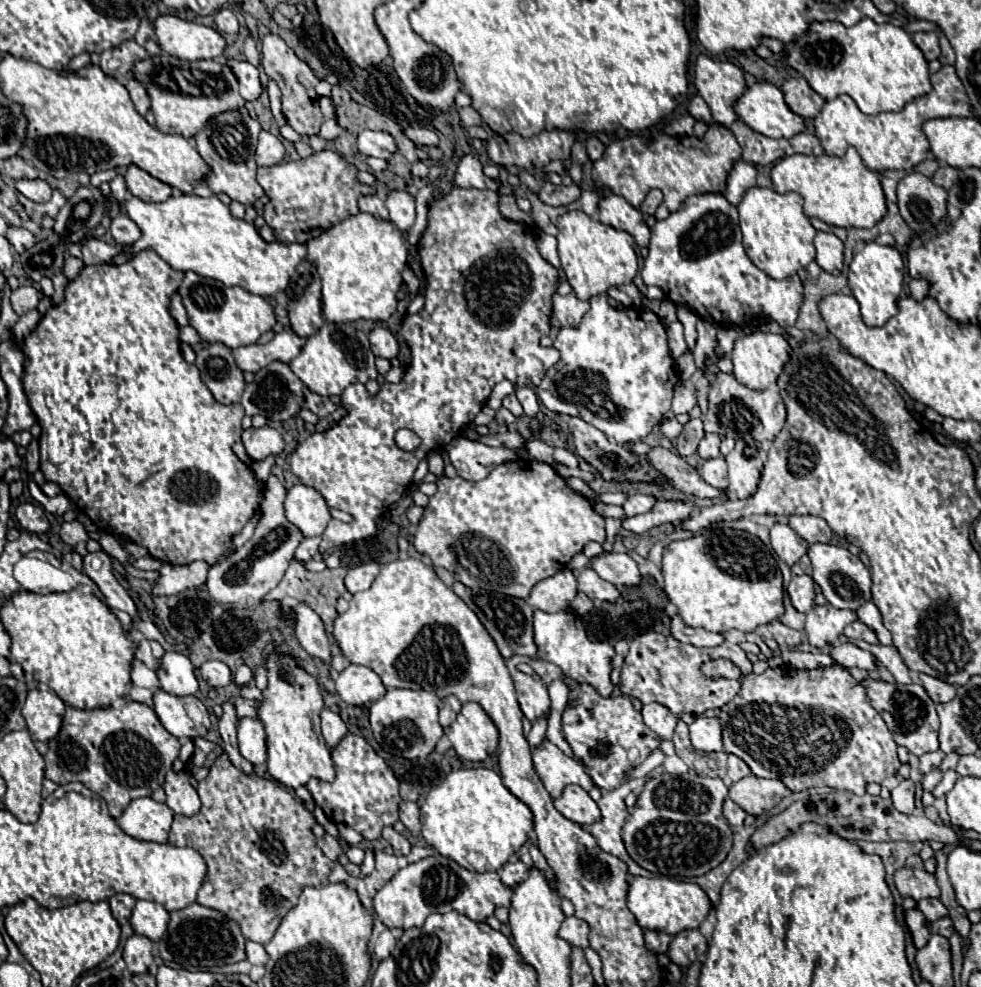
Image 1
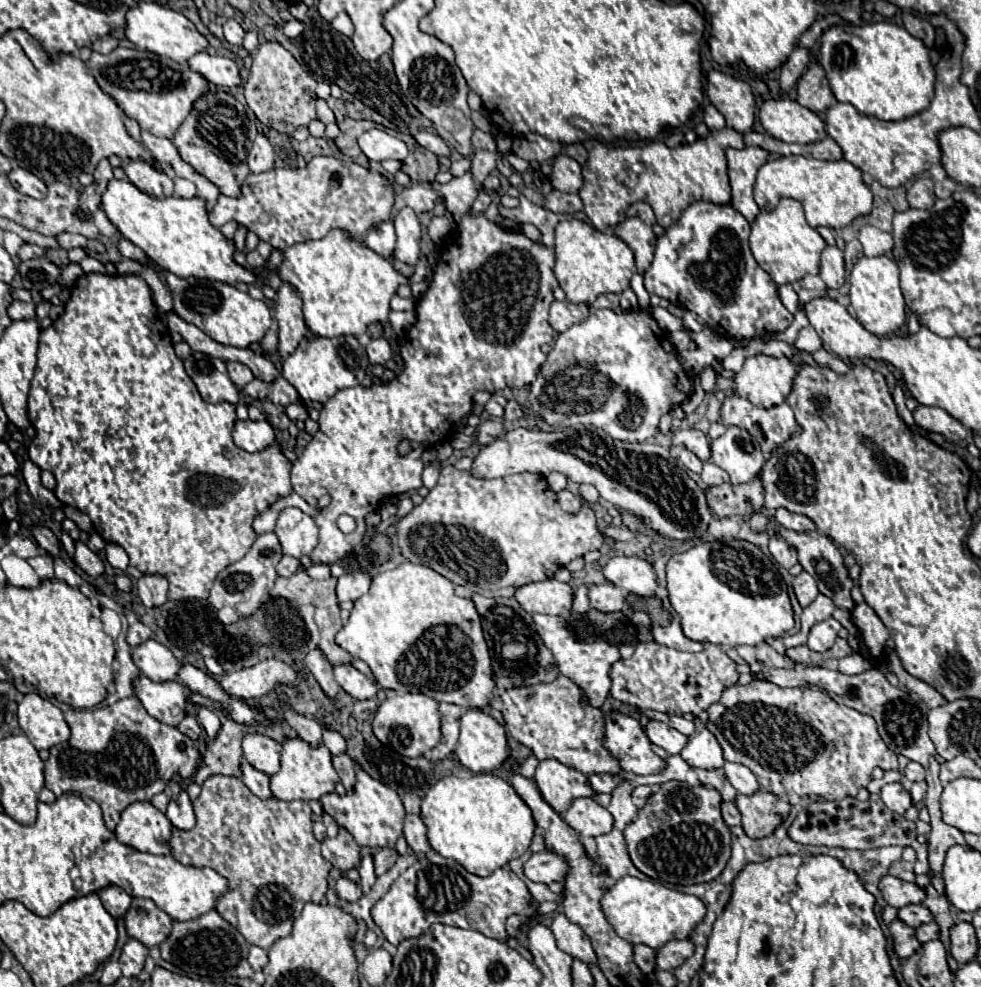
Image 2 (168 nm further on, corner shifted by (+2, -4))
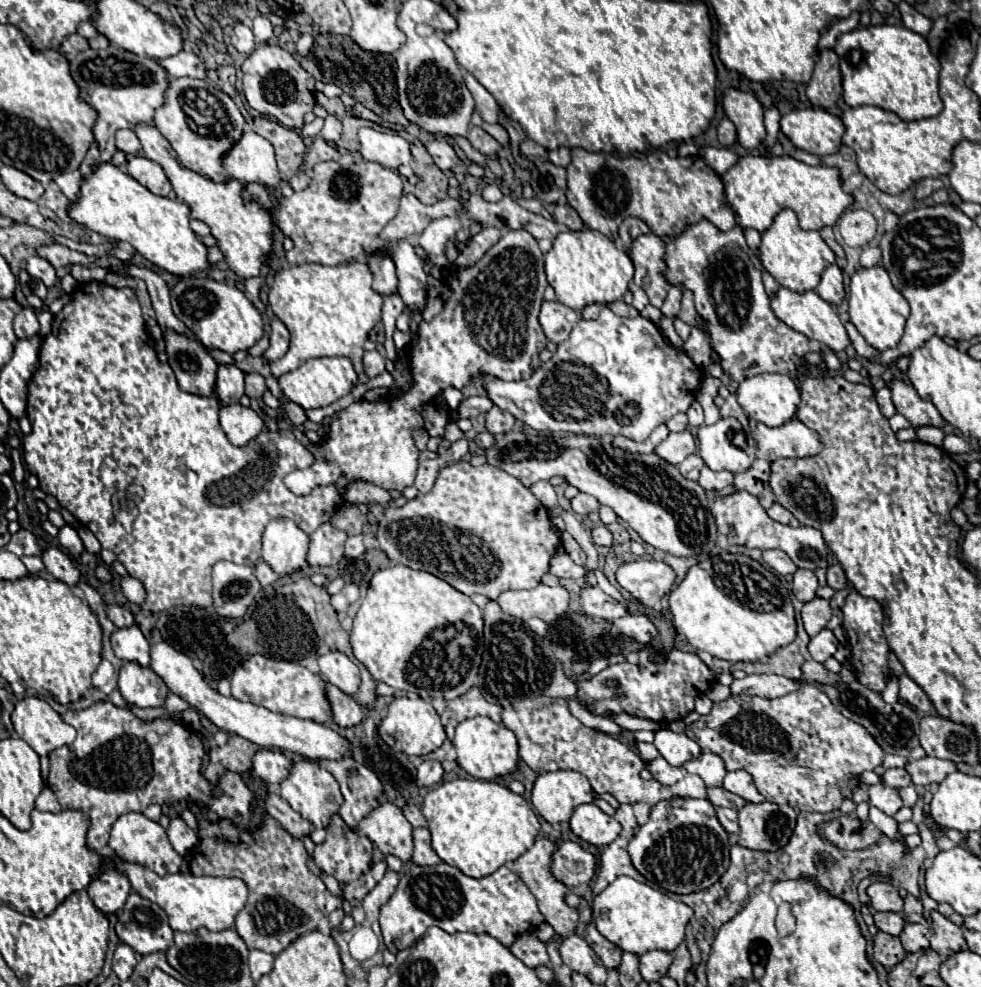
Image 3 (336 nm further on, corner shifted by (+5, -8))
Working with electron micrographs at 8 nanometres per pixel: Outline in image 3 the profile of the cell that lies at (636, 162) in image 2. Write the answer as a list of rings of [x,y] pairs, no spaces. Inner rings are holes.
[[[585,149],[571,151],[571,163],[567,165],[567,203],[579,213],[583,223],[611,239],[617,237],[617,229],[623,219],[641,219],[651,233],[659,237],[675,237],[685,231],[685,227],[697,221],[711,221],[721,231],[729,231],[735,225],[733,211],[723,203],[723,183],[719,175],[701,157],[667,157],[663,151],[653,151],[645,157],[617,157],[611,153],[589,153]]]

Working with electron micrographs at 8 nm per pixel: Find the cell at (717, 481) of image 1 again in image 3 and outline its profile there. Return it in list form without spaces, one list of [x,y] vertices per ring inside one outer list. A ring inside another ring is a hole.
[[[707,465],[701,469],[699,485],[705,491],[723,491],[733,485],[733,473],[729,471],[711,471]]]

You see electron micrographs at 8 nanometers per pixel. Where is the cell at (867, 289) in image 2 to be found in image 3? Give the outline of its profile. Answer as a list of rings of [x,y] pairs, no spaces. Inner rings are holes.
[[[881,265],[869,267],[869,269],[861,267],[851,277],[849,289],[851,289],[849,317],[851,317],[851,323],[855,325],[855,329],[863,335],[863,339],[877,351],[897,347],[903,337],[905,321],[909,317],[909,303],[905,301],[905,297],[899,291],[893,289],[887,271]]]

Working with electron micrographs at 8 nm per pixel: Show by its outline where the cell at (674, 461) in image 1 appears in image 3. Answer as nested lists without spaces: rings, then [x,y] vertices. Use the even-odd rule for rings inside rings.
[[[755,459],[745,473],[735,475],[735,483],[733,483],[735,489],[743,489],[755,495],[765,509],[769,509],[771,503],[775,501],[773,491],[769,487],[769,465],[771,463],[765,459]]]

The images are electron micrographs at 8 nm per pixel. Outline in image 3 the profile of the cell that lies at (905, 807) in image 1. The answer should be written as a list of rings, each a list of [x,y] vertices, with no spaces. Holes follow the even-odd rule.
[[[877,783],[877,785],[869,787],[869,803],[873,807],[881,809],[887,815],[895,815],[901,809],[901,805],[903,805],[897,789],[887,787],[883,783]]]

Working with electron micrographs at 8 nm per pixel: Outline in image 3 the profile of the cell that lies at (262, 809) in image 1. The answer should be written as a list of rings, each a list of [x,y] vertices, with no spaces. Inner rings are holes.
[[[197,817],[199,821],[199,843],[195,845],[195,849],[191,851],[191,873],[195,875],[217,875],[217,877],[239,877],[247,883],[249,887],[249,901],[245,905],[245,909],[237,915],[235,919],[235,929],[241,935],[241,939],[247,943],[249,949],[259,949],[271,955],[279,955],[285,947],[289,947],[297,937],[319,929],[319,923],[325,915],[333,913],[335,909],[343,907],[343,901],[353,901],[358,899],[361,901],[383,877],[385,873],[385,863],[377,863],[369,873],[365,873],[359,879],[348,883],[343,889],[343,897],[331,895],[325,887],[325,883],[321,881],[319,875],[311,873],[307,869],[307,861],[309,855],[303,847],[303,843],[295,837],[291,837],[273,817],[265,817],[263,827],[259,831],[243,831],[241,827],[233,825],[229,819],[221,819],[219,823],[209,823],[203,821],[201,817]]]

